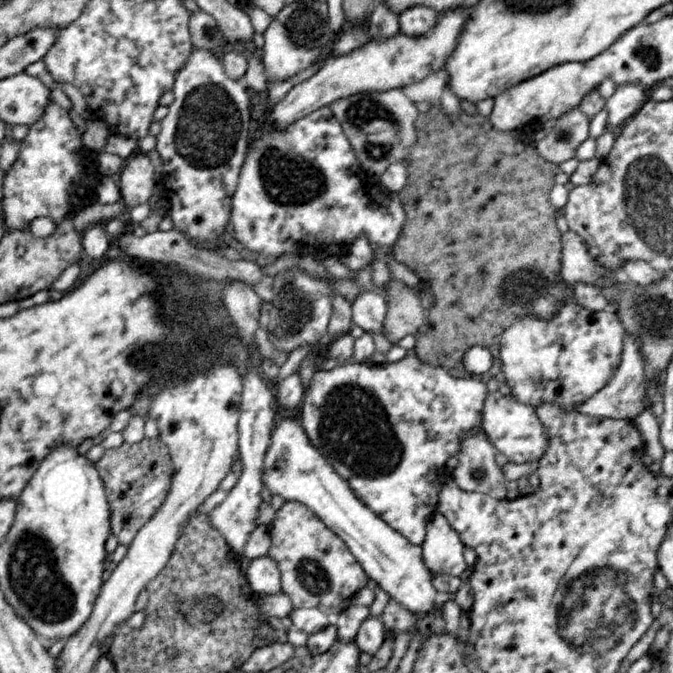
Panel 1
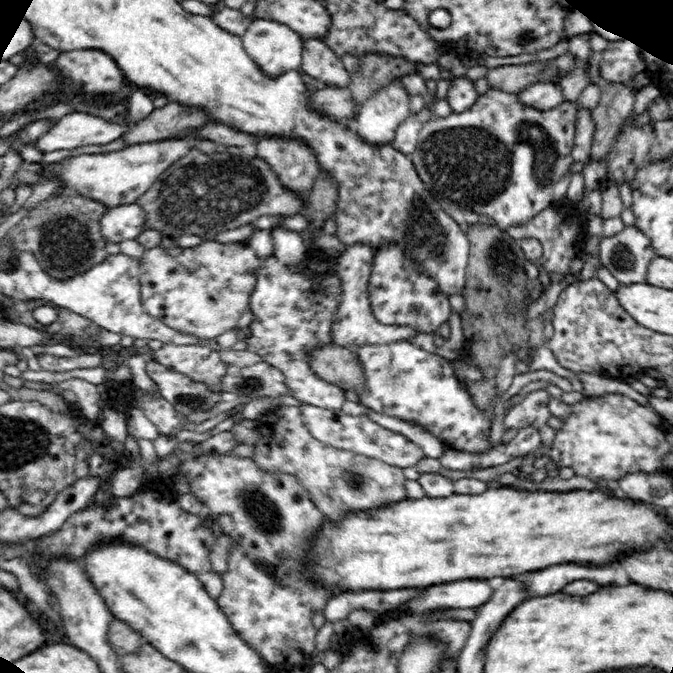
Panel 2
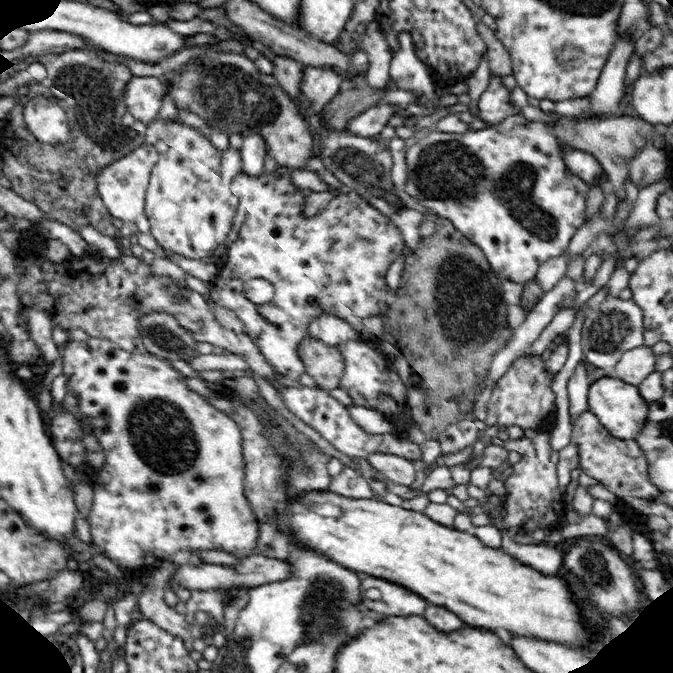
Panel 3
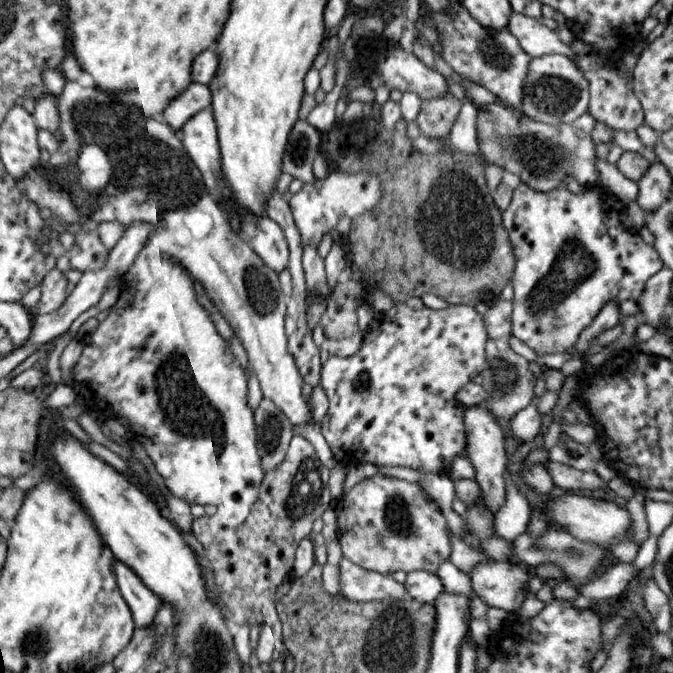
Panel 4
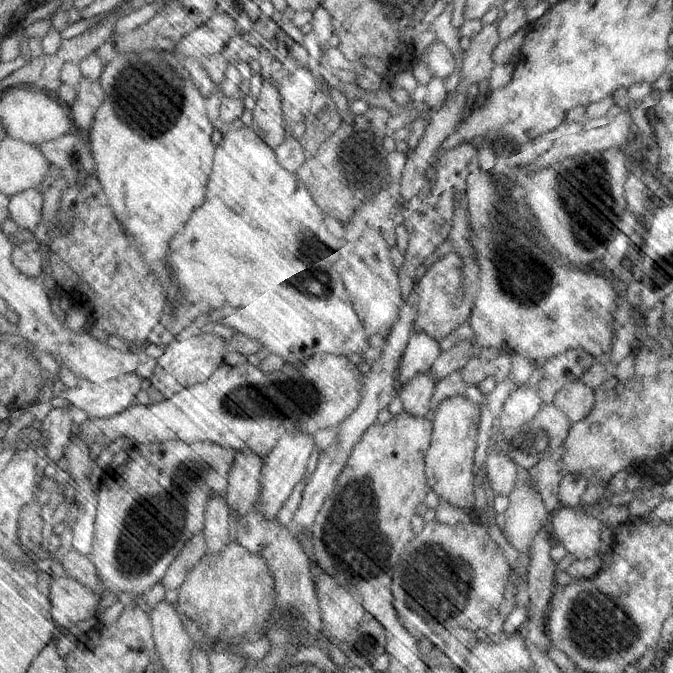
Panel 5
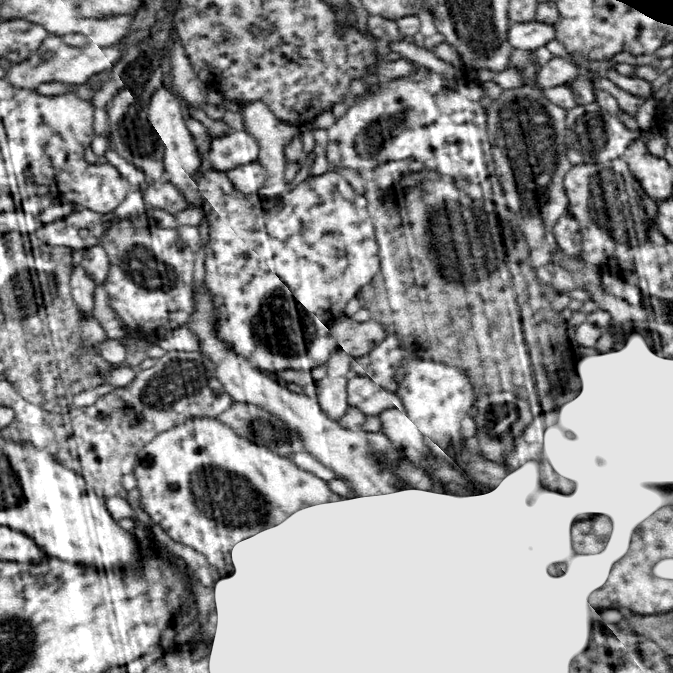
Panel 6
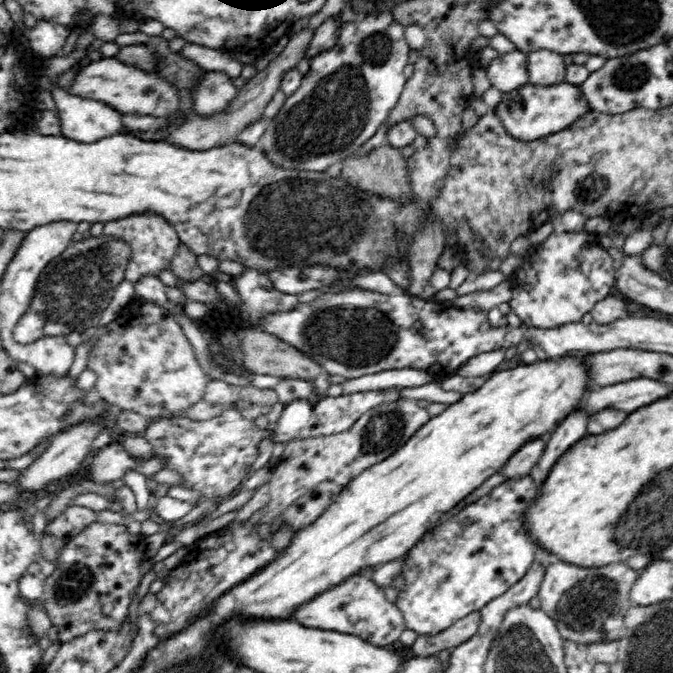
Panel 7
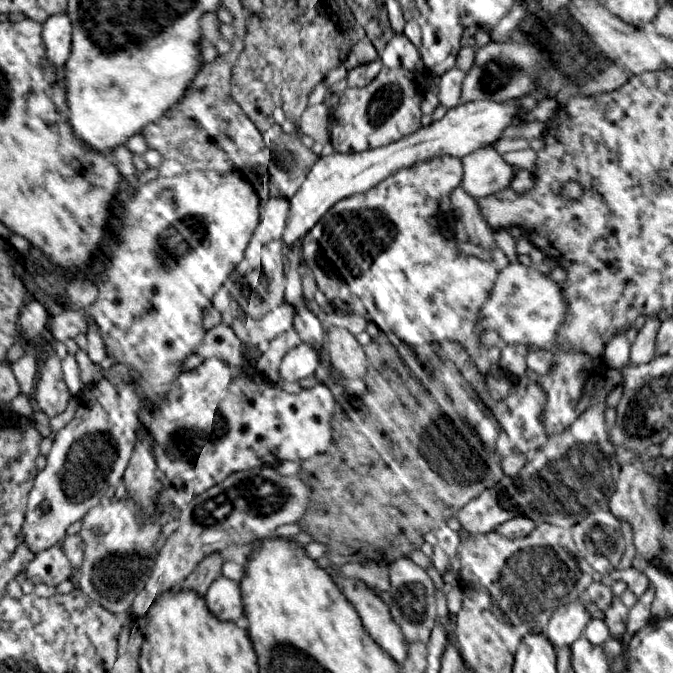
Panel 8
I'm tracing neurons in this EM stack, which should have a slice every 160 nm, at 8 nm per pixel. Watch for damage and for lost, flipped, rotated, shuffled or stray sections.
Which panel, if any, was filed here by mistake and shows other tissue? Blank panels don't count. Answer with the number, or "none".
5

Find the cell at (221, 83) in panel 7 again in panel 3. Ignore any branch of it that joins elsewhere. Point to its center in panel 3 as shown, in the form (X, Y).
(371, 122)

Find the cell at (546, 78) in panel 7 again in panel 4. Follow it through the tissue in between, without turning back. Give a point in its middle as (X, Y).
(536, 37)

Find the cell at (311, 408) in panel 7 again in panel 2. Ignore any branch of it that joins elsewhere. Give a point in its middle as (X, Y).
(359, 434)

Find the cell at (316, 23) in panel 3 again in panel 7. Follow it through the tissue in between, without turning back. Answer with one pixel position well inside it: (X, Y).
(85, 120)

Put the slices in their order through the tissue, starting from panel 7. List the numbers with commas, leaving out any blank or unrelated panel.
7, 2, 3, 4, 6, 8, 1

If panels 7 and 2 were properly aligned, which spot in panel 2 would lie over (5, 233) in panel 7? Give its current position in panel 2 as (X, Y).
(155, 119)

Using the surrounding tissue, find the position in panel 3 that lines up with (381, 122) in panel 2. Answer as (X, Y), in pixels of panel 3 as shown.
(398, 112)

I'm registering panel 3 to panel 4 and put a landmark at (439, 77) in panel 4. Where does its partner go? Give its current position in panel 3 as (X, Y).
(550, 411)

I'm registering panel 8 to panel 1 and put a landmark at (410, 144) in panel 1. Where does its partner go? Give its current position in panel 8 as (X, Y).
(279, 507)

